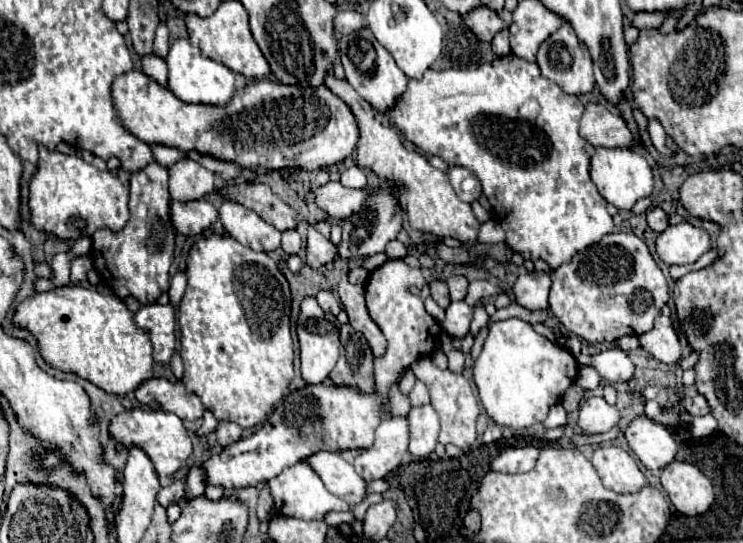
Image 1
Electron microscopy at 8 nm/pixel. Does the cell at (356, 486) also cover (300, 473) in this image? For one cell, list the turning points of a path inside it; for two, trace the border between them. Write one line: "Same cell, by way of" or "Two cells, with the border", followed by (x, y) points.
Two cells, with the border (303, 461), (314, 468), (314, 471), (322, 479), (324, 487), (332, 495), (344, 499), (352, 507)

